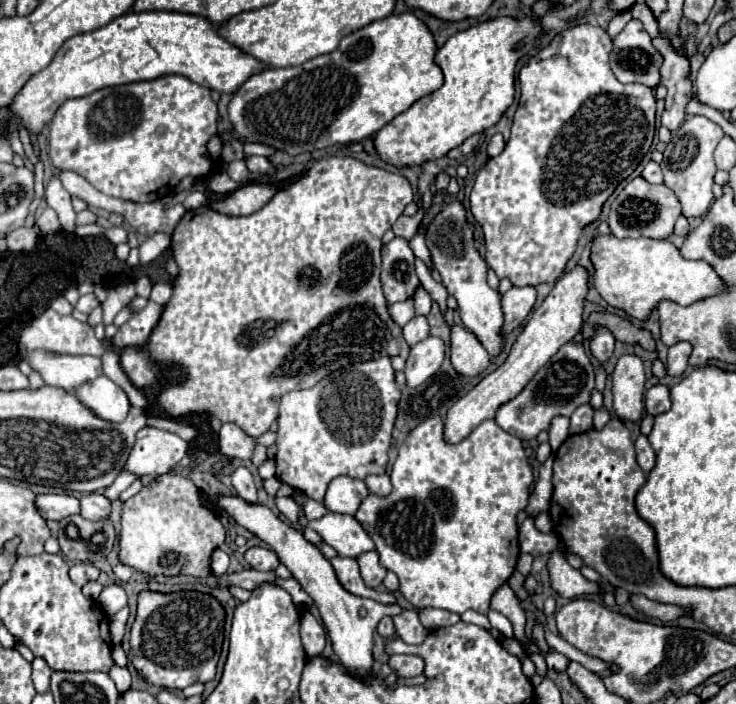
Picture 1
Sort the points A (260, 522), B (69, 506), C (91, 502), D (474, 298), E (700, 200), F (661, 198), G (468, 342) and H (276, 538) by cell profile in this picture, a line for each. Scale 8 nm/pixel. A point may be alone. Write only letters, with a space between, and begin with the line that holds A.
A H
B
C
D
E
F
G

